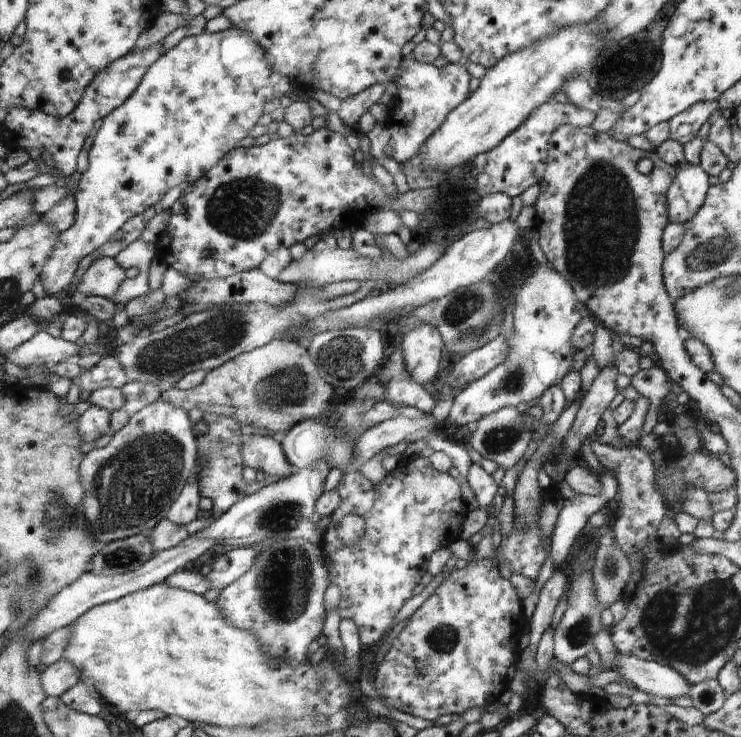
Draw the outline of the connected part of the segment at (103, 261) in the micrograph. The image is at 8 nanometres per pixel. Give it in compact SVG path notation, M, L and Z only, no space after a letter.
M103 257L94 261L86 270L77 290L82 296L98 296L112 299L126 280L125 270L115 258Z

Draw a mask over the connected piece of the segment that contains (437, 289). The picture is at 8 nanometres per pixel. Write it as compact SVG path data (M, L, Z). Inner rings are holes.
M512 218L500 223L495 223L490 228L474 230L469 232L454 244L448 246L443 258L440 258L431 268L422 272L417 278L410 280L407 284L388 288L387 292L376 292L369 294L362 301L357 301L348 307L328 312L320 317L313 317L310 321L303 323L296 331L306 331L312 336L327 329L348 329L361 327L375 315L386 314L392 310L403 310L405 307L428 305L435 299L450 295L458 288L468 287L472 284L489 278L496 266L508 259L510 250L522 240L525 230L518 227Z

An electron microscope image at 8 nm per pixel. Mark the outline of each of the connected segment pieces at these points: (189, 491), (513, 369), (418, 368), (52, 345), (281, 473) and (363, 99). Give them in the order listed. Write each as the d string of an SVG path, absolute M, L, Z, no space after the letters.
M192 476L188 480L188 484L185 486L180 498L171 507L167 520L181 526L186 526L198 519L202 514L199 508L200 498L198 478Z
M537 262L533 273L521 284L515 296L516 308L514 308L514 326L512 326L514 332L505 336L509 351L503 362L500 362L500 365L496 366L491 373L478 381L473 381L454 396L454 405L445 422L455 425L456 428L472 426L506 407L517 407L520 402L532 403L532 398L538 400L552 386L561 386L565 376L571 373L572 362L574 362L572 334L582 320L582 310L586 310L584 303L580 303L579 300L574 302L574 292L571 282L559 272L554 272L554 267L549 263L542 266Z
M425 323L411 329L402 339L403 360L412 379L422 386L432 382L440 366L441 333Z
M49 331L40 332L32 341L20 346L17 350L4 356L21 368L35 365L60 364L65 361L76 360L82 355L82 344L66 342L64 338L56 339Z
M244 437L241 454L245 467L250 467L256 472L263 470L275 480L287 478L293 472L281 444L274 437Z
M388 83L374 84L367 90L362 90L355 96L342 99L342 105L338 111L340 119L351 128L356 128L361 116L368 113L373 104L378 103L384 94Z

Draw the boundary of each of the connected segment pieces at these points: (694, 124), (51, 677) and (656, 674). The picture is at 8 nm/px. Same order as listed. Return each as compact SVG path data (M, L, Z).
M700 102L690 109L684 110L679 116L669 121L669 139L676 140L684 146L697 135L702 125L719 109L716 102Z
M65 659L52 664L49 668L43 668L42 674L44 689L48 697L64 697L64 692L81 680L79 671L75 669L74 664Z
M620 655L614 668L625 680L631 681L636 690L671 700L689 696L691 686L686 677L670 666Z

